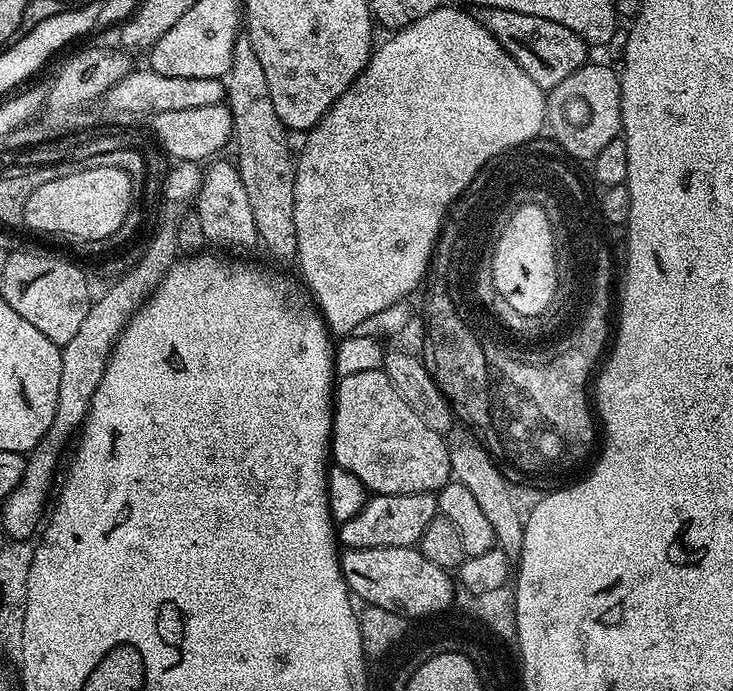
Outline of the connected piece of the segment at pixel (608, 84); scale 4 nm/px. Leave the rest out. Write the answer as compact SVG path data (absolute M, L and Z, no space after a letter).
M607 63L584 64L570 78L558 82L546 96L546 128L551 139L576 160L591 162L598 150L621 135L620 77L615 67Z

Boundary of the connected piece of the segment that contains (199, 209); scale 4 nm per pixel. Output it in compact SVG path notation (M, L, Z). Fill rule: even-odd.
M217 159L217 164L209 163L202 176L200 190L196 194L194 209L200 219L199 235L209 245L217 244L220 248L248 248L257 243L258 237L253 211L246 198L246 187L242 184L239 170L235 163Z

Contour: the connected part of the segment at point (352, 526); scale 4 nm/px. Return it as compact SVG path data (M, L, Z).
M430 492L418 494L369 495L368 501L345 524L339 525L338 540L345 549L385 548L398 546L411 548L419 545L426 526L438 515L436 496Z

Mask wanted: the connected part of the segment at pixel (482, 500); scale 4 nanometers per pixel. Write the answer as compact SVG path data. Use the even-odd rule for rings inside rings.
M464 436L456 445L453 443L449 447L448 457L455 483L466 486L466 490L474 494L474 499L478 501L478 506L482 506L490 526L494 526L495 547L501 548L512 558L519 557L524 541L526 520L522 512L520 516L520 510L512 498L513 485L500 473L500 466L496 463L491 451L487 447L480 448L479 442L474 437Z

